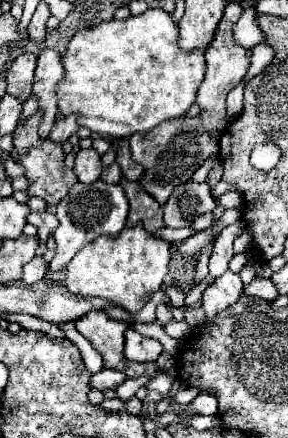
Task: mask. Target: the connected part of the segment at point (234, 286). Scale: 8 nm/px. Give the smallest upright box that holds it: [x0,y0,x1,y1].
[202,271,242,323]

